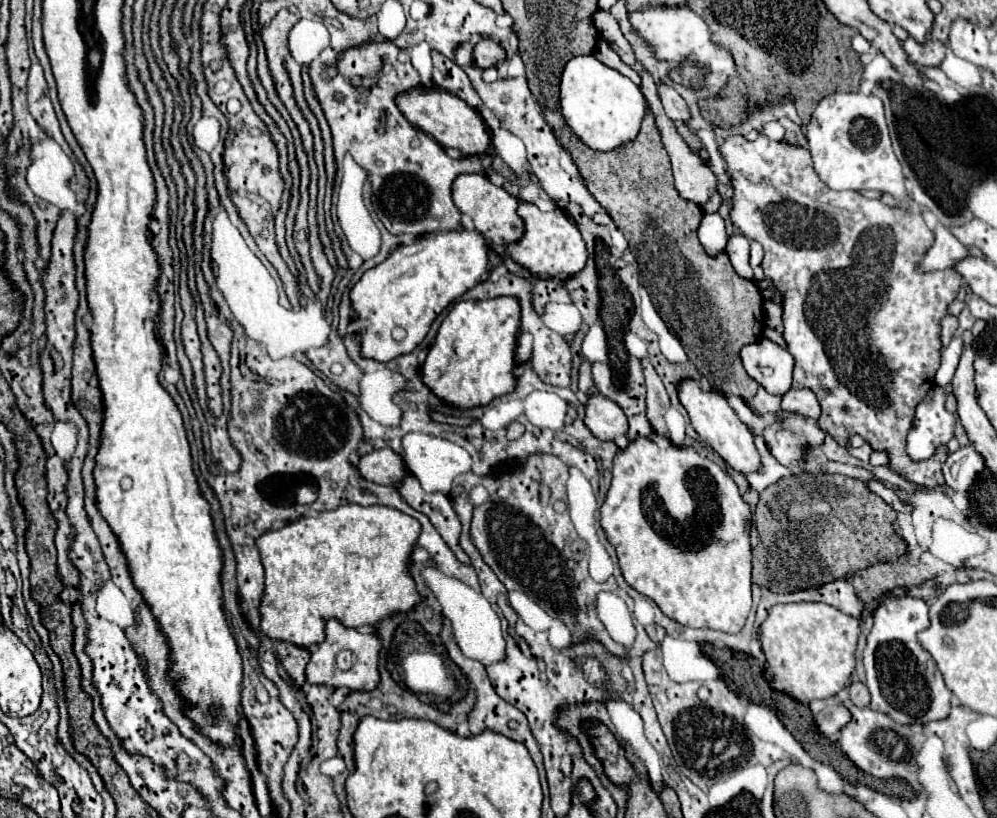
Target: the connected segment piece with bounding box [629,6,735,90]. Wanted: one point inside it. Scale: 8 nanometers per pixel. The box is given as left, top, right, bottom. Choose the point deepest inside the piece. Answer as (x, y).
(678, 34)

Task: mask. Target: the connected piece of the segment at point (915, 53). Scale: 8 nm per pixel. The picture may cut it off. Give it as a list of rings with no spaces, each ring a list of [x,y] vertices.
[[[911,36],[903,42],[903,48],[917,66],[939,66],[941,60],[945,58],[945,52],[947,52],[945,42],[941,42],[941,40],[931,40],[929,38],[927,42],[919,44]]]

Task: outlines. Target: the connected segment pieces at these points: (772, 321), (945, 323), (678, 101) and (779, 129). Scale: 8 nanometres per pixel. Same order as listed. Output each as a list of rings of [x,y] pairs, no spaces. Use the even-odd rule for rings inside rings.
[[[765,300],[763,302],[763,310],[765,310],[765,318],[767,318],[767,326],[769,328],[775,328],[777,324],[781,324],[781,306],[779,304],[775,304],[773,300]]]
[[[945,316],[941,320],[941,334],[939,334],[941,348],[947,348],[947,344],[951,342],[951,336],[955,332],[955,328],[957,328],[957,318],[955,316]]]
[[[657,84],[657,90],[659,90],[659,98],[663,102],[667,116],[675,122],[687,122],[689,120],[689,108],[687,108],[685,100],[667,84]]]
[[[774,121],[763,126],[763,134],[765,134],[765,136],[769,136],[770,140],[783,140],[785,130],[780,123]]]

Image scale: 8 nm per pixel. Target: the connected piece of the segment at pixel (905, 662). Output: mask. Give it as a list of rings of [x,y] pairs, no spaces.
[[[889,590],[879,594],[877,608],[873,610],[873,628],[867,636],[867,648],[863,650],[863,666],[867,672],[867,686],[871,692],[871,708],[889,714],[899,724],[925,724],[949,716],[951,692],[943,684],[941,672],[937,670],[931,654],[917,640],[917,632],[927,626],[929,626],[929,606],[925,600],[913,596],[897,598]]]

